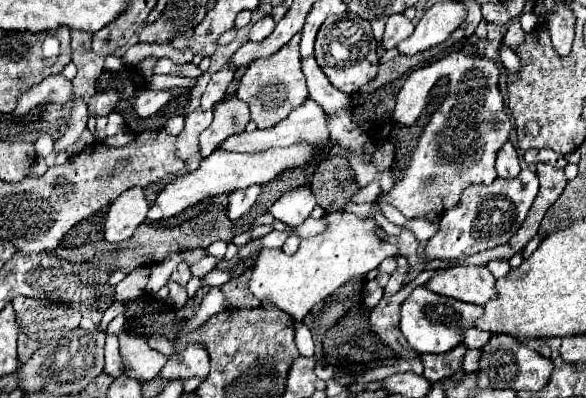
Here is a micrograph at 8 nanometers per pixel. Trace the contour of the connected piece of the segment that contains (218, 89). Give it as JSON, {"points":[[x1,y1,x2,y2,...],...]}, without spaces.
{"points":[[224,65,220,71,216,71,216,73,212,75,212,79,210,79,210,83,208,83,202,99,200,99,200,109,202,109,202,111,212,109,214,103,218,103,218,101,224,97,226,87,228,87,228,83,230,83,232,79,234,79,234,69,232,69,232,67]]}

